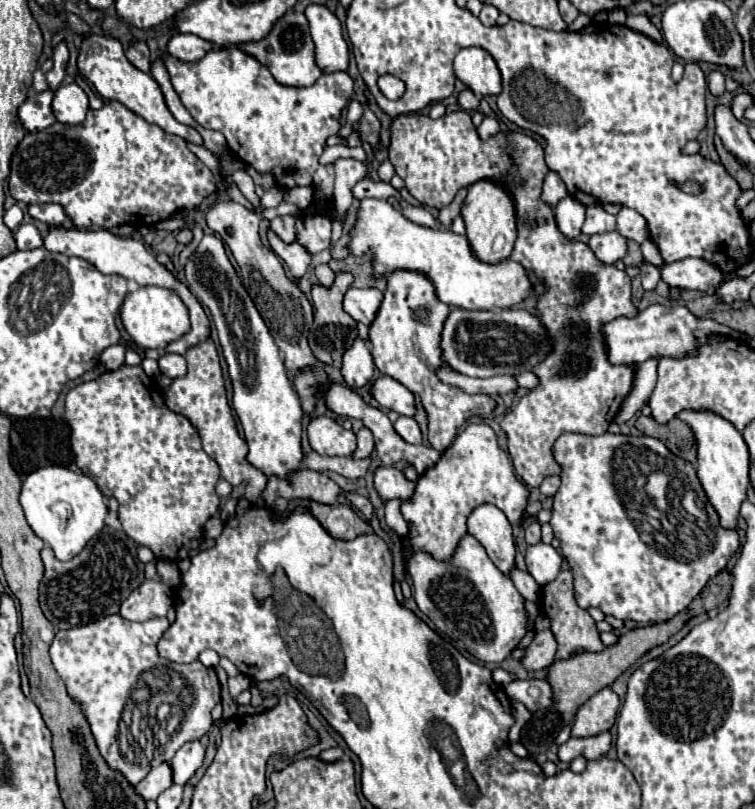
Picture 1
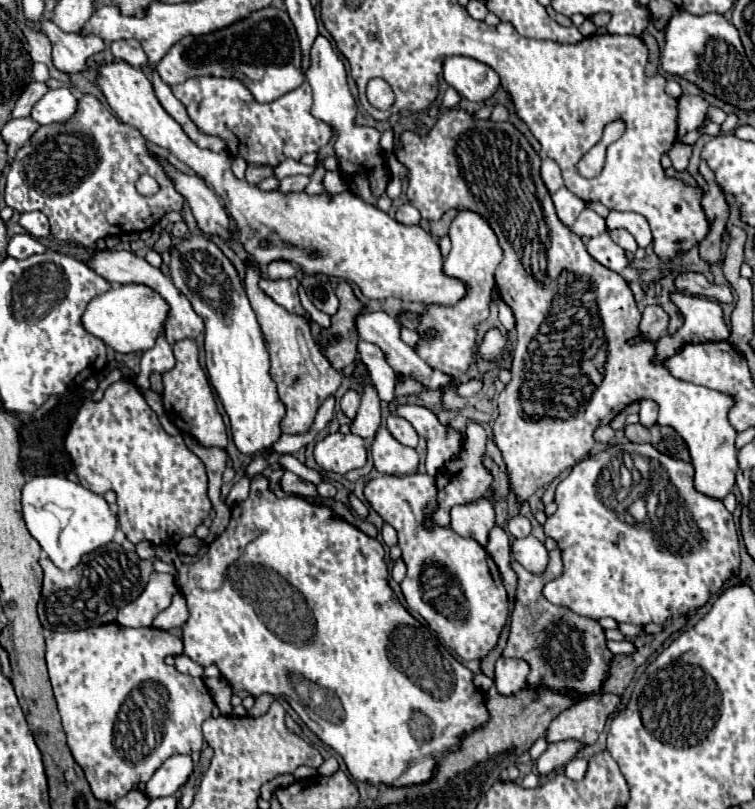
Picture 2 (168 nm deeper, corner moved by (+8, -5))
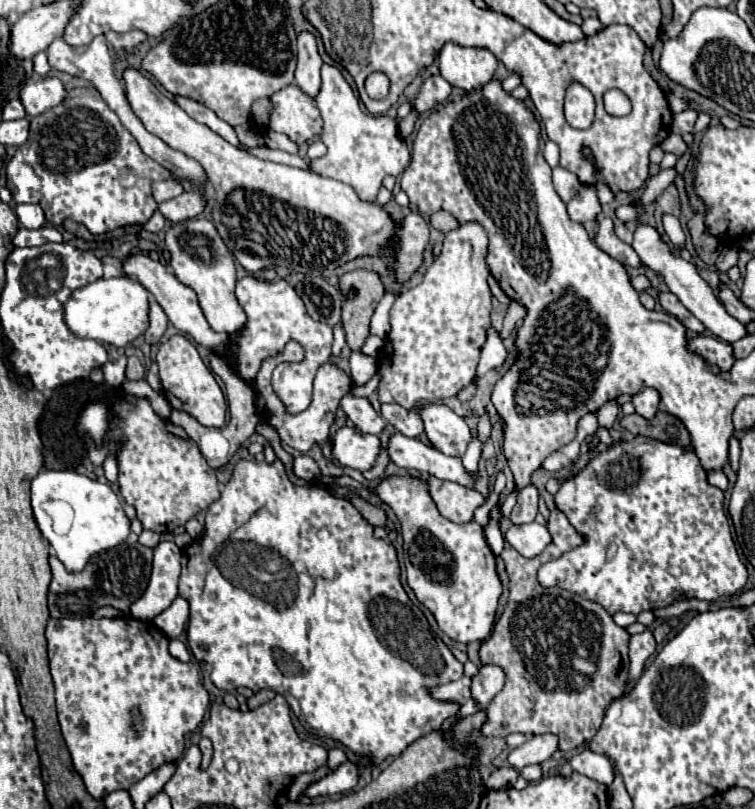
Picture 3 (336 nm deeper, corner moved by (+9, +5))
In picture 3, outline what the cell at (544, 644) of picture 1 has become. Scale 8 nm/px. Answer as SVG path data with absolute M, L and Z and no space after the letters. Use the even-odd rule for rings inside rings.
M484 664L480 672L472 678L472 696L480 708L486 708L490 700L504 688L506 674L496 664Z

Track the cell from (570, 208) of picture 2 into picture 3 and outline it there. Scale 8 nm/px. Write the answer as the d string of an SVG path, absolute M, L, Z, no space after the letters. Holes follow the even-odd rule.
M556 166L554 170L552 170L552 180L554 180L554 190L556 190L556 194L562 198L562 202L570 202L576 194L578 194L578 190L582 188L582 184L578 182L578 176L576 174L572 174L572 172L568 172L568 170L564 170L562 166Z

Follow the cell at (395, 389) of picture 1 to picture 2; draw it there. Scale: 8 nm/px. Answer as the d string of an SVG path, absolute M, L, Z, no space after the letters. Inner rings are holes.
M405 404L399 406L397 416L403 416L413 424L413 428L427 440L427 474L435 476L447 462L461 454L463 448L463 434L449 424L441 424L439 418L423 406Z

